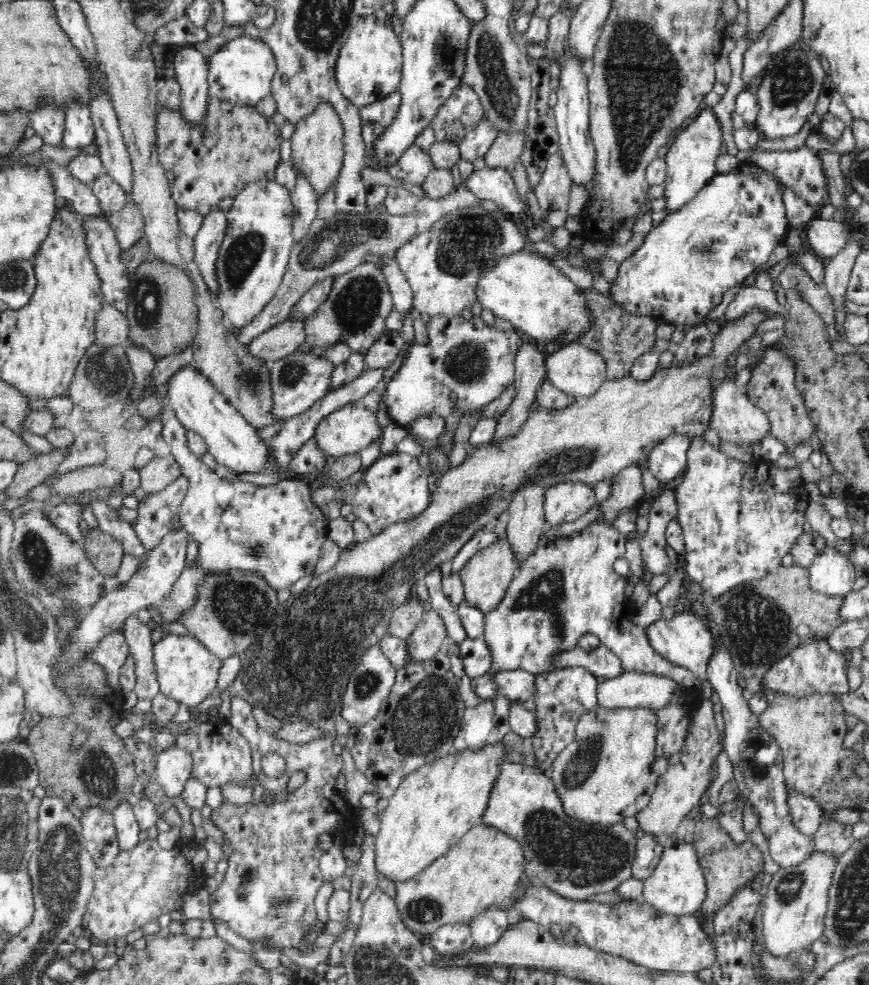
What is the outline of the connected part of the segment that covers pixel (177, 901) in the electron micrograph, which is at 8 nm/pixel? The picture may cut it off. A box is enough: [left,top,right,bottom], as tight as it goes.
[83,839,211,940]

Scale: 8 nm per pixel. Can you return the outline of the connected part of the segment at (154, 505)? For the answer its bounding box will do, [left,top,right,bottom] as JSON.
[134,473,190,551]

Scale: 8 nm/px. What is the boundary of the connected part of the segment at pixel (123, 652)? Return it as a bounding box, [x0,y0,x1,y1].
[92,631,130,687]

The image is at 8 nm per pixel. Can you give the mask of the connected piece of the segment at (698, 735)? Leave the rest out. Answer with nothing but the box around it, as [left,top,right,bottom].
[636,698,724,837]

